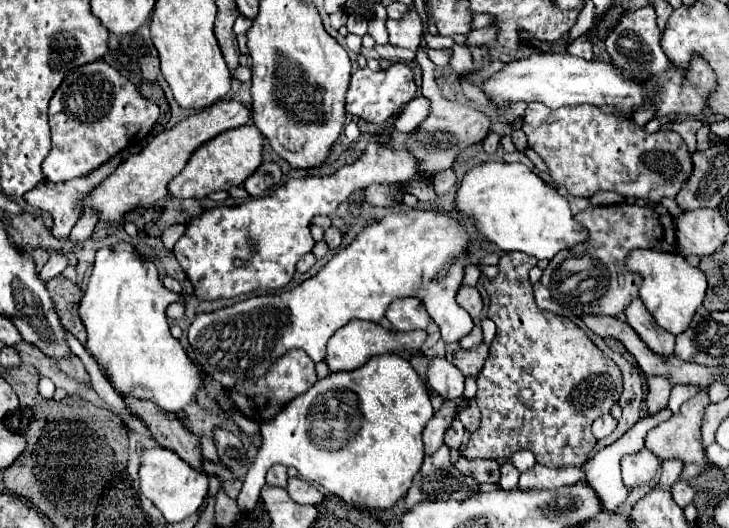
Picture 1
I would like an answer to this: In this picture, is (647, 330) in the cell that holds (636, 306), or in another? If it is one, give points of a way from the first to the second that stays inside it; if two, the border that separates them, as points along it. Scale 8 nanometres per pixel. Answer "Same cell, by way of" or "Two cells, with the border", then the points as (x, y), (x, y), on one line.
Same cell, by way of (638, 326)

